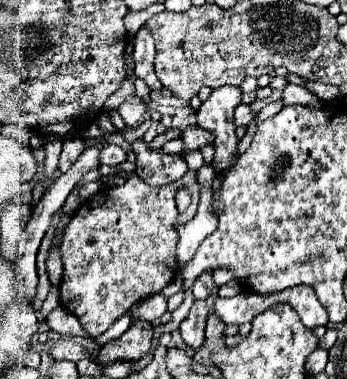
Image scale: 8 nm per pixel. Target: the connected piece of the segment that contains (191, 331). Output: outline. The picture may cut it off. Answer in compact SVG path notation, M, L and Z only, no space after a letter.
M194 301L188 317L180 325L180 335L188 347L198 349L204 343L204 329L206 329L208 307L204 301Z

